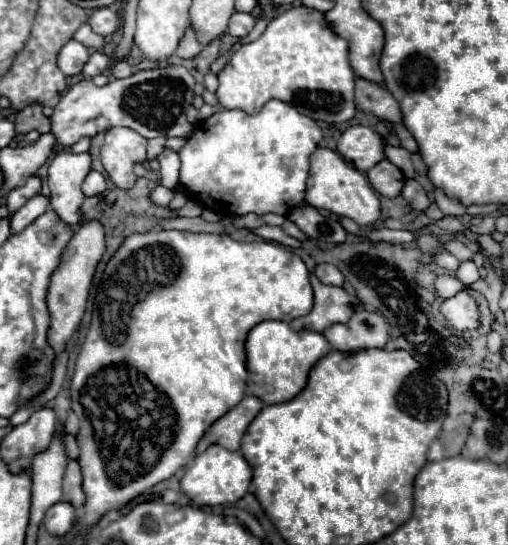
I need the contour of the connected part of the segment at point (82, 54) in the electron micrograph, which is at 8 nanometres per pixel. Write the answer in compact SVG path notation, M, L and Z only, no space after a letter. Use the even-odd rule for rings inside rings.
M69 40L61 48L57 64L65 76L75 76L75 74L81 74L87 60L89 60L89 48L85 48L77 40Z

